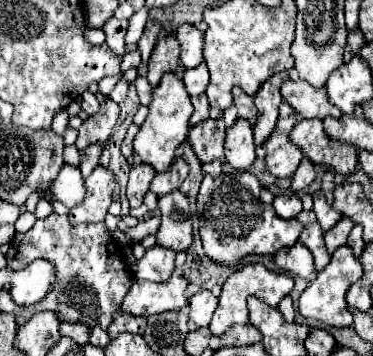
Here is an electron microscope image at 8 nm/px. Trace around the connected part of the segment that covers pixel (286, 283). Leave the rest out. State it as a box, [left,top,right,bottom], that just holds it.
[209,263,293,335]

